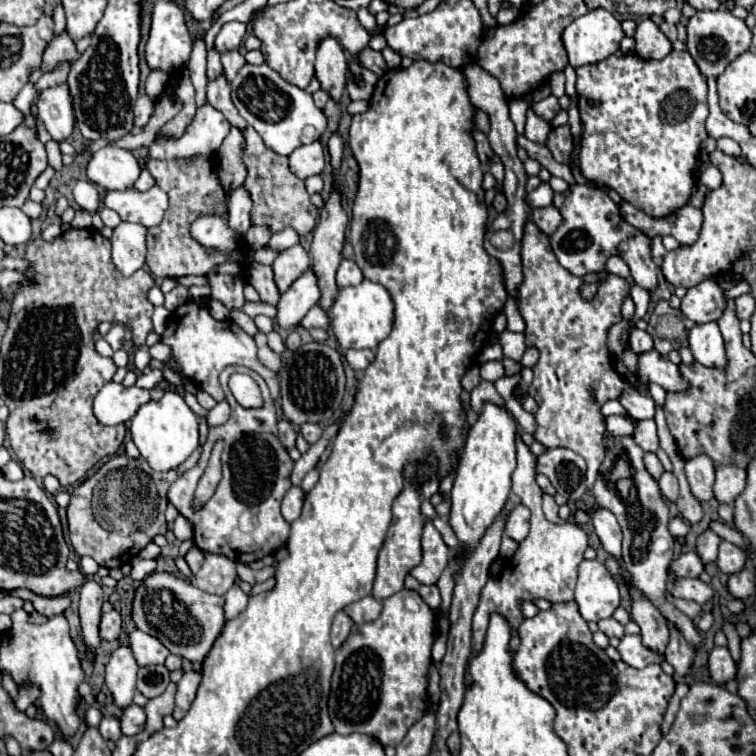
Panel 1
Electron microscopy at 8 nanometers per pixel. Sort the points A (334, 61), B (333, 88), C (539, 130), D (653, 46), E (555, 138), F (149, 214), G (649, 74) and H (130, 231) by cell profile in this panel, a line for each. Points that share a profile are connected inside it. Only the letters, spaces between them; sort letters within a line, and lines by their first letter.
A B
C
D
E
F
G
H

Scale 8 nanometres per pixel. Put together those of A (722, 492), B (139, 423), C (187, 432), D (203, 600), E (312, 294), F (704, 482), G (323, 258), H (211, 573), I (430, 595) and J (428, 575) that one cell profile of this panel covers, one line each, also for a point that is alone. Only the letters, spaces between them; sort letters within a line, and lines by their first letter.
A
B C
D
E
F
G
H
I
J

